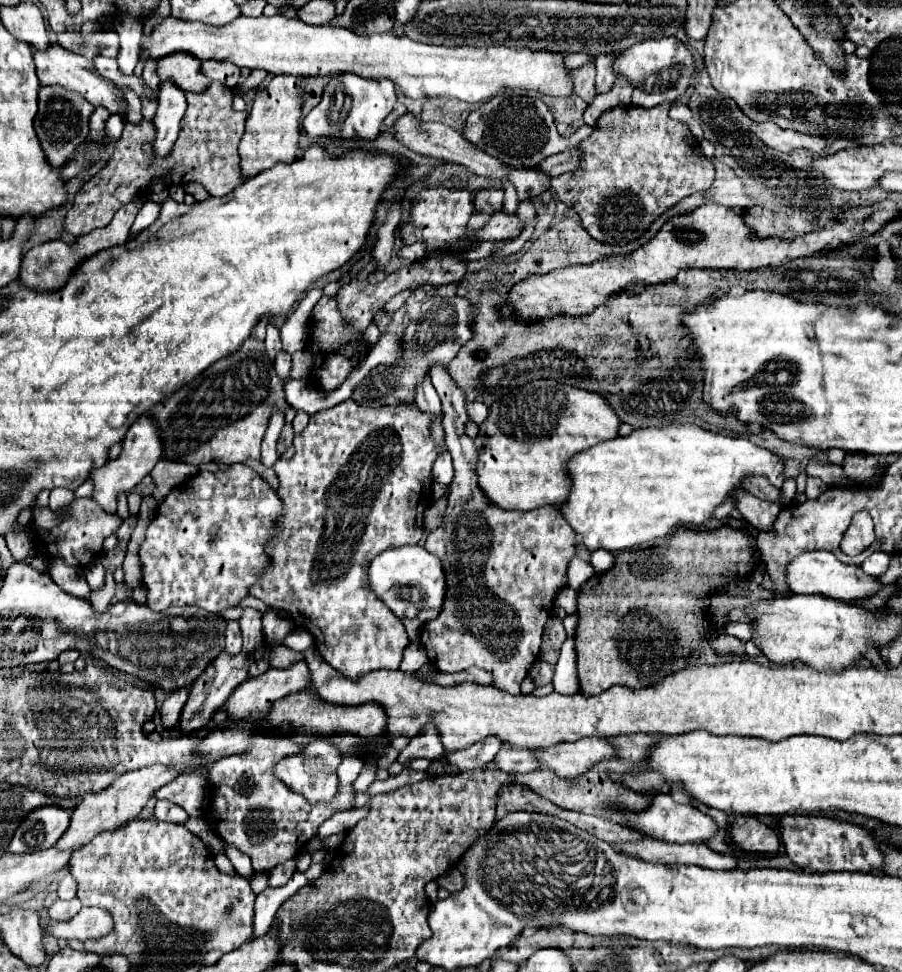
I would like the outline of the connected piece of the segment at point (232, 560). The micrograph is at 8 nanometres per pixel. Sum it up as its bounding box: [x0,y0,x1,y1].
[139,463,283,613]

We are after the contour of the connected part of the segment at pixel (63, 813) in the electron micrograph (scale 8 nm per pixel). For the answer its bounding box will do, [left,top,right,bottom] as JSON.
[9,805,71,853]

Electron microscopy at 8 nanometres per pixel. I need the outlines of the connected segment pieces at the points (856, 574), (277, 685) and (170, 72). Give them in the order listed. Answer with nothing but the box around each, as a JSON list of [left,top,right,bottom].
[[789,551,883,599],[223,661,311,721],[157,53,209,93]]

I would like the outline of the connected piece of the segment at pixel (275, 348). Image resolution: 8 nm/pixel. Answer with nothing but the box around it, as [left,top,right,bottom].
[265,325,281,361]

